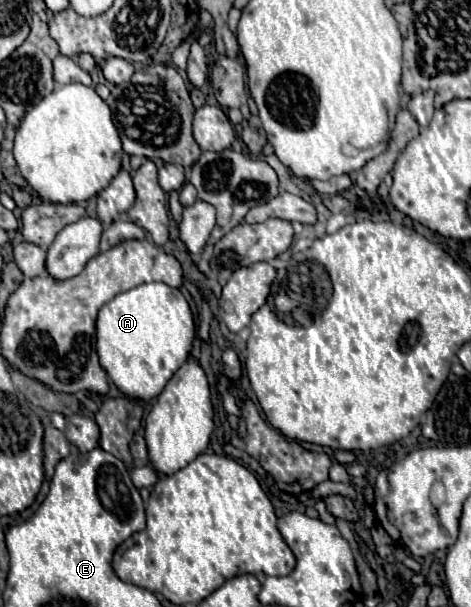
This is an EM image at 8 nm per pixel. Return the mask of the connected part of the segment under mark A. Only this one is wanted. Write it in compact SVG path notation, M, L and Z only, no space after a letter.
M143 283L119 293L99 309L97 355L103 371L127 397L155 399L173 373L187 361L195 339L195 321L183 293L165 283Z

